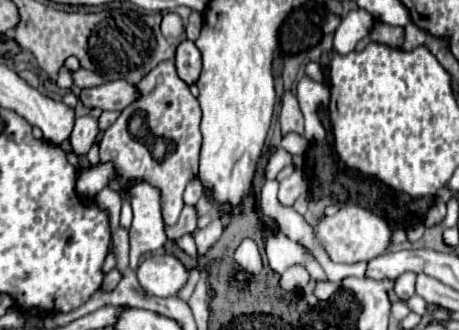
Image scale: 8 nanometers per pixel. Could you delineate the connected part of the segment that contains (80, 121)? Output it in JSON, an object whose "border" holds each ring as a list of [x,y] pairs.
{"border":[[[91,116],[77,118],[75,126],[73,126],[73,132],[71,132],[71,138],[69,138],[69,144],[71,144],[73,152],[77,156],[85,156],[89,152],[89,148],[93,146],[97,134],[99,134],[97,118],[91,118]]]}

